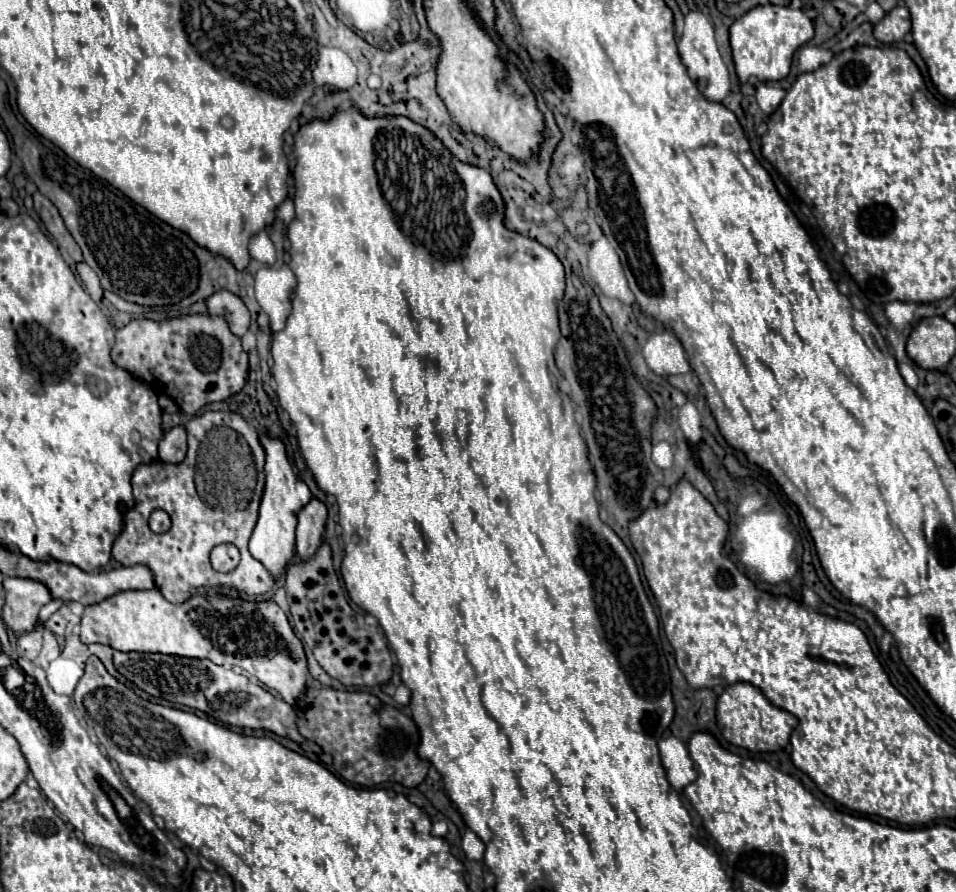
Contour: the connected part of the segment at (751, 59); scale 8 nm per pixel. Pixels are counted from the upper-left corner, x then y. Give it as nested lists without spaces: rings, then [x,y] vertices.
[[[758,5],[750,9],[730,27],[730,45],[740,83],[746,83],[750,77],[760,81],[784,79],[790,71],[794,51],[808,43],[812,37],[814,25],[800,9],[780,5]]]

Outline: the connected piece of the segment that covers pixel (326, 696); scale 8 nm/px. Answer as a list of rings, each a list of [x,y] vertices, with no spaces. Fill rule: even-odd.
[[[308,687],[296,703],[296,713],[300,735],[330,753],[334,771],[348,783],[376,787],[396,781],[404,787],[416,787],[428,773],[428,763],[414,749],[420,741],[416,723],[374,695]]]

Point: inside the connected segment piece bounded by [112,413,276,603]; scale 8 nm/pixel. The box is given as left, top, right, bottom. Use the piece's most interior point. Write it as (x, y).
(179, 559)

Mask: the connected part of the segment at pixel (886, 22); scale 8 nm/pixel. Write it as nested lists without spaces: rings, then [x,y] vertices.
[[[900,3],[874,25],[874,37],[882,43],[898,43],[904,39],[910,27],[910,13],[906,5]]]

